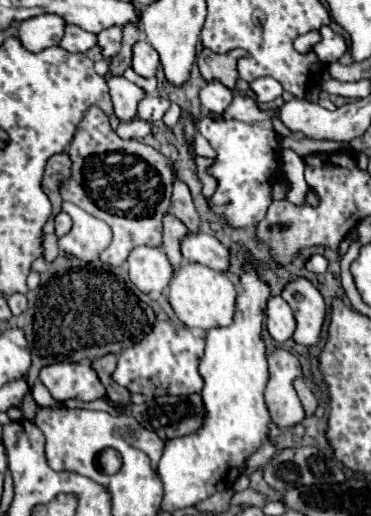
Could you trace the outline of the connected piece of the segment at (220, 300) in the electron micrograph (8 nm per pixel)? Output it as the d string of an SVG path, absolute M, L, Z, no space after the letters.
M182 263L170 281L170 295L168 301L176 313L176 317L186 327L200 327L200 329L212 329L212 327L224 327L232 323L234 317L234 305L236 305L236 287L230 283L226 273L214 271L200 263Z

